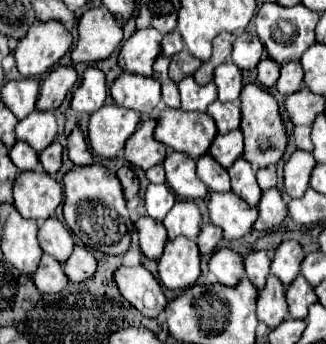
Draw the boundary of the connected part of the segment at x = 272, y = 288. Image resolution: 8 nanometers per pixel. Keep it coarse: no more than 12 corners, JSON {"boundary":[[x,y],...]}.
{"boundary":[[270,274],[258,294],[258,320],[276,328],[288,318],[284,284]]}

